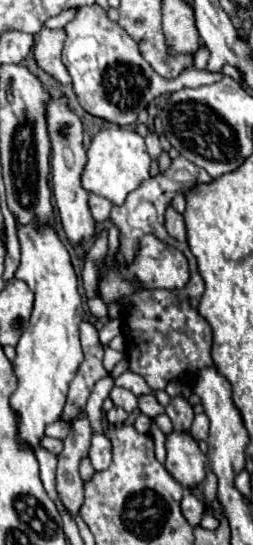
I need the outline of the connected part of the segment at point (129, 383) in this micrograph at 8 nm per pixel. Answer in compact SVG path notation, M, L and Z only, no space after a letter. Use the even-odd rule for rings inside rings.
M131 370L123 372L121 376L117 376L117 378L115 378L115 384L131 390L135 396L141 396L141 394L149 394L149 392L151 392L151 388L147 386L147 382L145 382L139 374L135 374L135 372L131 372Z

